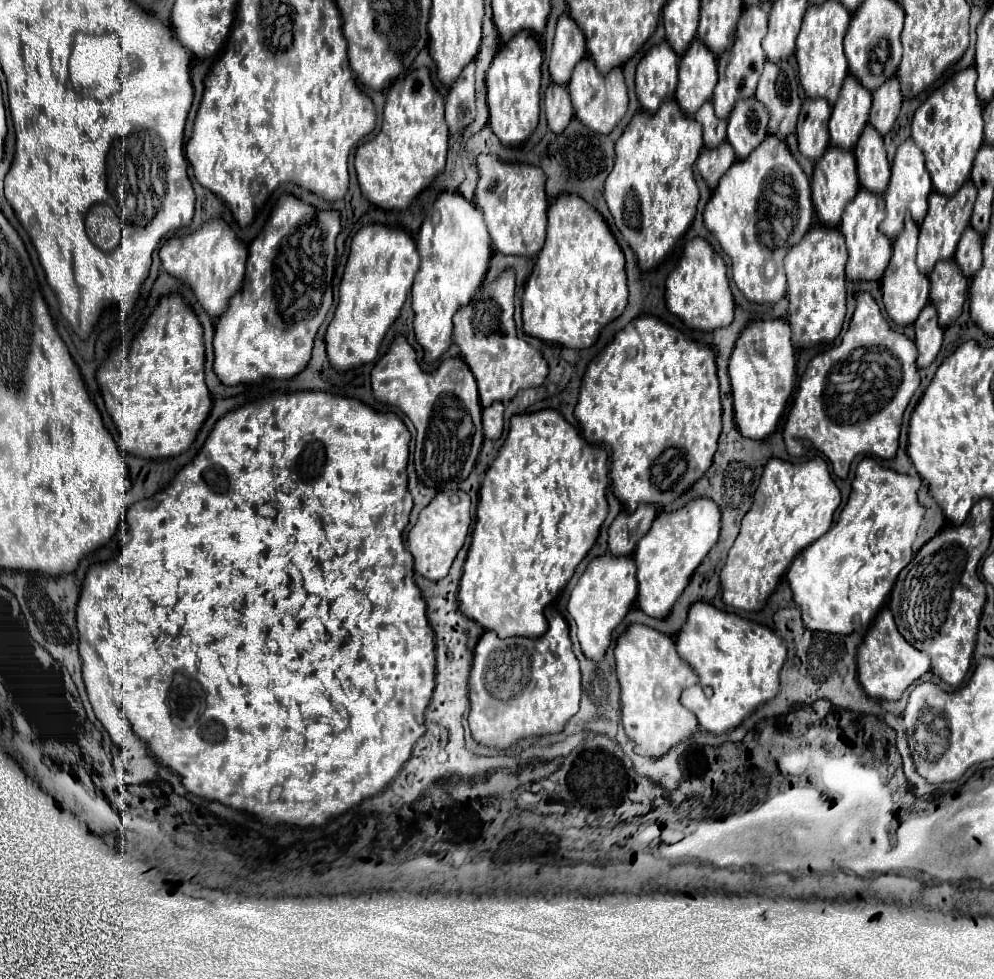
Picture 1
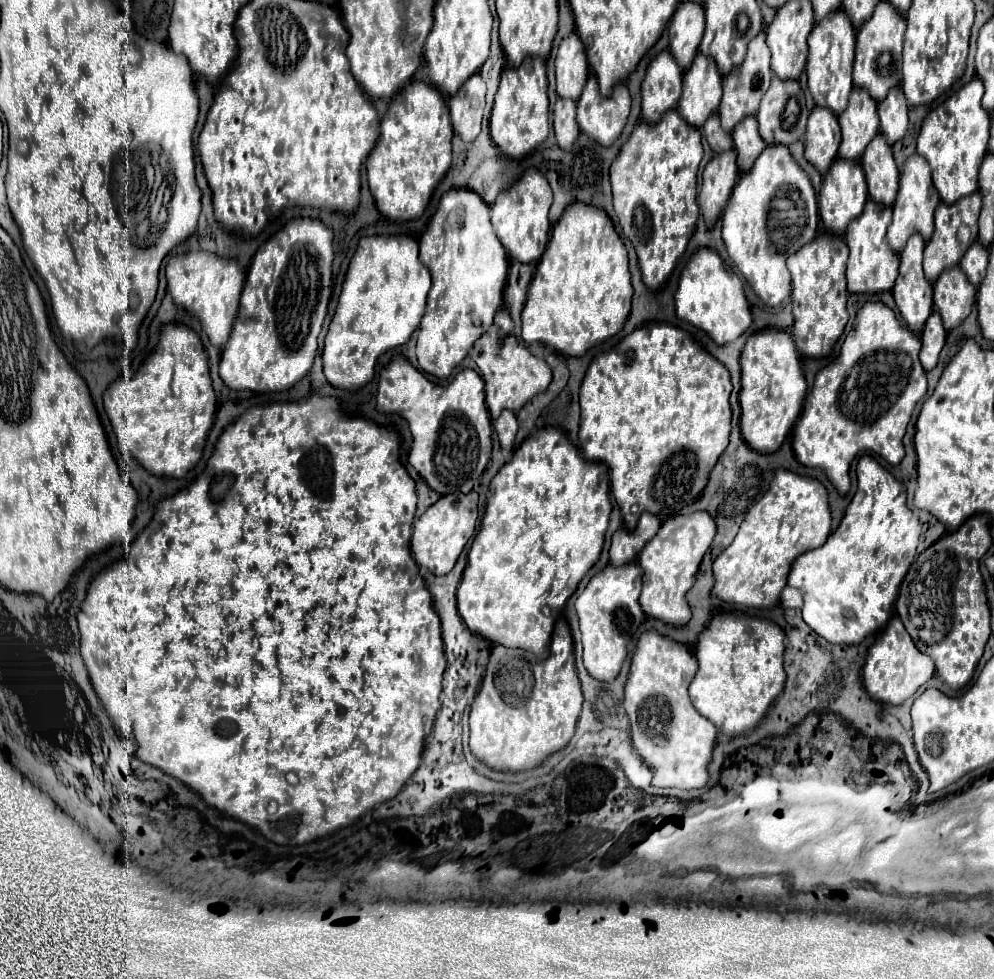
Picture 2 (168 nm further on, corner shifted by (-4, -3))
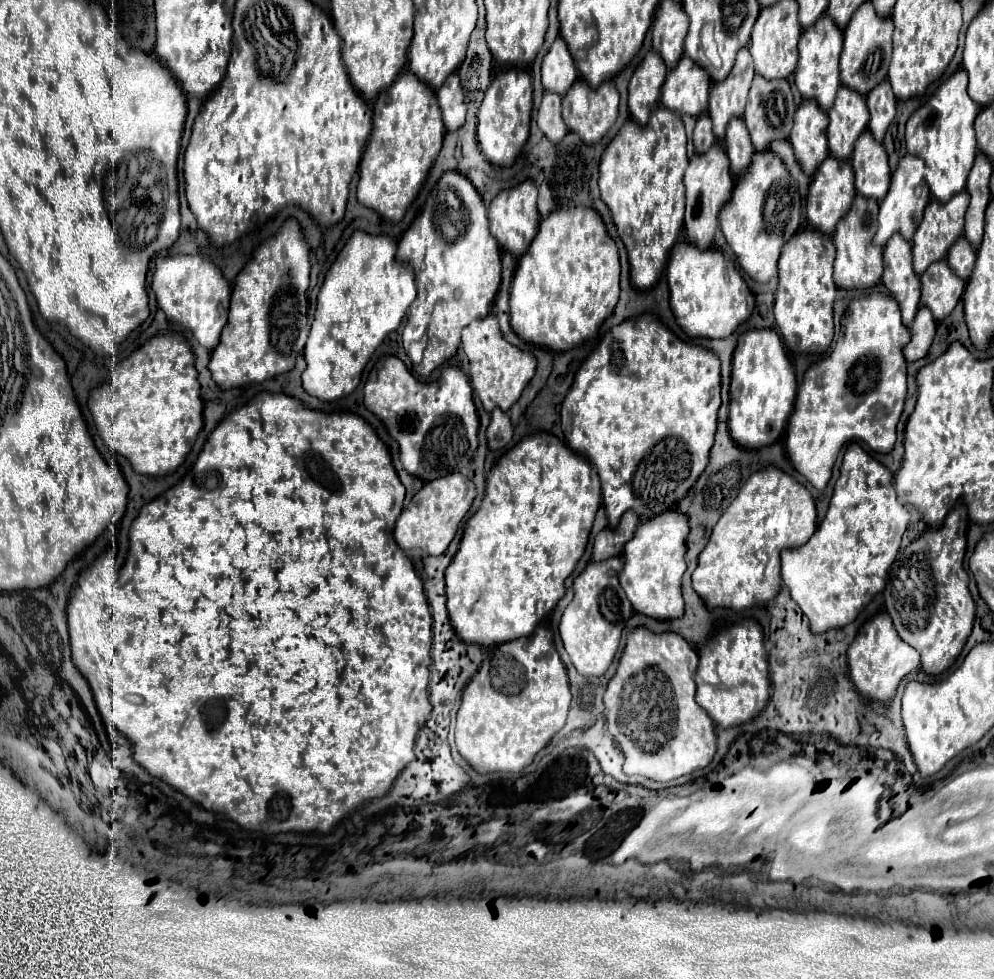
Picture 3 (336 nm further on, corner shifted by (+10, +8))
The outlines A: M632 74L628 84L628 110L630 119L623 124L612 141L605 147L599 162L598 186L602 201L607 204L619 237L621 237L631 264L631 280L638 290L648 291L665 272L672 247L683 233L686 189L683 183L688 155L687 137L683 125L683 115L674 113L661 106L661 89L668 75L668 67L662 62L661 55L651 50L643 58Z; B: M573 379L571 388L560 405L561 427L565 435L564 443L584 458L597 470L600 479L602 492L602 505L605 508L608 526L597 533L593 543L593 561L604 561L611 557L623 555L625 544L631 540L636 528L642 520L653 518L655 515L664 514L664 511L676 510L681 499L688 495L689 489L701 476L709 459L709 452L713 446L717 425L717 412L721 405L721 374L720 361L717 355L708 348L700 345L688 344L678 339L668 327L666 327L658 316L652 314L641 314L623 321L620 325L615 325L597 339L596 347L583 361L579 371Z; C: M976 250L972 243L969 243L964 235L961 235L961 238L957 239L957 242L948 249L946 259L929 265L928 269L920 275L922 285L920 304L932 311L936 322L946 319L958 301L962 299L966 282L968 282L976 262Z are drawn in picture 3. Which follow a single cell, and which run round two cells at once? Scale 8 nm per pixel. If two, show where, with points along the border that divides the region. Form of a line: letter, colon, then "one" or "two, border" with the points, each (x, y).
A: two, border (660, 105), (651, 113), (645, 123), (631, 118)
B: two, border (642, 519), (633, 510), (629, 509), (615, 526), (607, 526)
C: two, border (946, 259), (948, 266), (966, 281)

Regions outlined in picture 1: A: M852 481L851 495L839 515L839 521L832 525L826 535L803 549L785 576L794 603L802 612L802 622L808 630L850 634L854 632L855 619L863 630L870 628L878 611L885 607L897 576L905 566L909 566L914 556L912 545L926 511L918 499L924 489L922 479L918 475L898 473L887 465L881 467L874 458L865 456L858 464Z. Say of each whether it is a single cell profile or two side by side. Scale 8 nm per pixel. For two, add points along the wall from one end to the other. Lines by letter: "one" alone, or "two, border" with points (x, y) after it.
A: one

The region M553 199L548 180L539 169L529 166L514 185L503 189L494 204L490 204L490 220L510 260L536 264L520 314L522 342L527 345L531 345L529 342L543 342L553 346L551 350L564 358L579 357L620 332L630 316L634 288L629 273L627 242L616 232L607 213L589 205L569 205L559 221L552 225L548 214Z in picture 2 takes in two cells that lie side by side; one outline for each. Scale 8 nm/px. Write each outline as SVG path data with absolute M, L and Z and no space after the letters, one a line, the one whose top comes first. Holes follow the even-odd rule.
M529 166L514 185L503 189L494 204L490 204L491 225L497 233L497 238L503 243L510 260L532 264L540 261L553 227L548 218L553 199L548 180L539 169Z
M574 203L569 205L564 210L564 213L560 216L559 221L553 225L552 231L550 231L550 239L547 243L546 249L543 251L542 258L536 264L536 271L534 271L534 278L529 285L526 302L523 305L521 312L521 339L524 344L531 345L529 342L543 342L547 346L553 346L553 352L557 352L566 357L570 356L584 356L587 351L594 348L604 341L611 339L624 327L628 317L630 316L630 310L632 310L632 297L634 294L634 288L632 285L631 274L629 273L629 259L627 257L628 251L626 249L627 242L623 240L619 233L616 232L612 219L601 209L595 209L589 205L583 205L580 203Z

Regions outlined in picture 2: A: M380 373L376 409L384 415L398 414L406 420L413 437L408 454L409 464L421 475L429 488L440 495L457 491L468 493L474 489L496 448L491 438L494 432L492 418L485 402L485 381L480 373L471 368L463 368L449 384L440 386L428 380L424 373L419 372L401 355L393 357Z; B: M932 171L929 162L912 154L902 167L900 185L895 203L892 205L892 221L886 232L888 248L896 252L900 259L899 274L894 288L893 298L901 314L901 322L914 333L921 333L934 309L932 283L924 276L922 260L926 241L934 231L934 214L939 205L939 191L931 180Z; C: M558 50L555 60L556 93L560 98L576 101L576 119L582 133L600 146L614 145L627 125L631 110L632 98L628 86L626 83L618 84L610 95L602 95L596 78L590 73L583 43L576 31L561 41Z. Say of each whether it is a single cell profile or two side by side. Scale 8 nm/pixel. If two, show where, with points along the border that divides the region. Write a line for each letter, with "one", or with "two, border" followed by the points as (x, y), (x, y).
A: one
B: two, border (925, 241), (915, 232), (898, 255)
C: two, border (590, 73), (583, 87), (577, 101)

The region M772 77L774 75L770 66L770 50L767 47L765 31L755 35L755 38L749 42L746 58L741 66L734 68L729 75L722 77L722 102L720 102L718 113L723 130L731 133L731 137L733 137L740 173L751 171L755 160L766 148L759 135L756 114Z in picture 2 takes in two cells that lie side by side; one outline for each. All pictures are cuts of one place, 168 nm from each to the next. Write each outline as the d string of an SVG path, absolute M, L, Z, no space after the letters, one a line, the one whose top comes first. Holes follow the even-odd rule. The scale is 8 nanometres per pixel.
M762 31L749 42L746 58L741 66L722 77L722 102L720 102L718 113L723 130L732 133L744 118L756 116L761 99L767 92L772 77L774 75L770 66L770 50L767 47L765 31Z
M747 116L731 133L740 173L751 171L755 160L765 150L763 139L759 135L756 116Z

